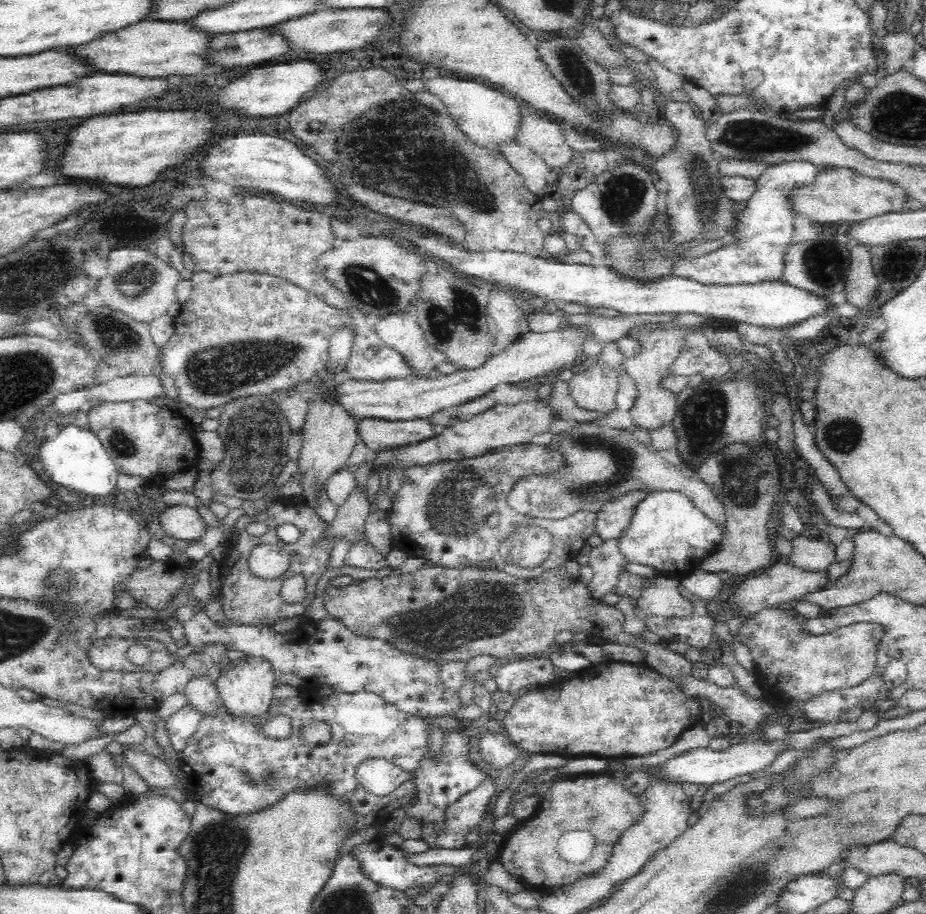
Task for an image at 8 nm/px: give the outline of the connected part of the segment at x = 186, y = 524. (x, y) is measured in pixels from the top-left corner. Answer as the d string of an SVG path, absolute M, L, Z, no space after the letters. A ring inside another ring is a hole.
M185 505L165 507L158 517L162 530L178 540L198 540L205 532L203 516L196 509Z

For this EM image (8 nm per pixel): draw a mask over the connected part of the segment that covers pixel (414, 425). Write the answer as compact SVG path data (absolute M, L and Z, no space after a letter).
M376 418L357 420L359 440L370 452L384 454L392 449L425 441L431 436L431 422L426 419L389 421Z

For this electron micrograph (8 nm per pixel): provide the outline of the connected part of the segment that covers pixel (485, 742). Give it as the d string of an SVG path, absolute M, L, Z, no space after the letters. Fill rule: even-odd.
M505 733L483 734L480 741L481 756L492 770L502 769L518 761L520 750L507 738Z

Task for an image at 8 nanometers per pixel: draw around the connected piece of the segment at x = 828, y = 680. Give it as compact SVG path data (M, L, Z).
M778 606L764 608L754 615L748 616L740 626L736 635L740 643L748 646L754 663L757 666L757 676L768 692L789 692L804 700L812 694L820 694L822 690L832 688L844 688L844 686L856 686L862 680L870 677L875 670L875 653L887 631L879 623L855 623L846 627L836 628L833 632L822 636L803 636L801 625L804 619L796 612L781 610Z

